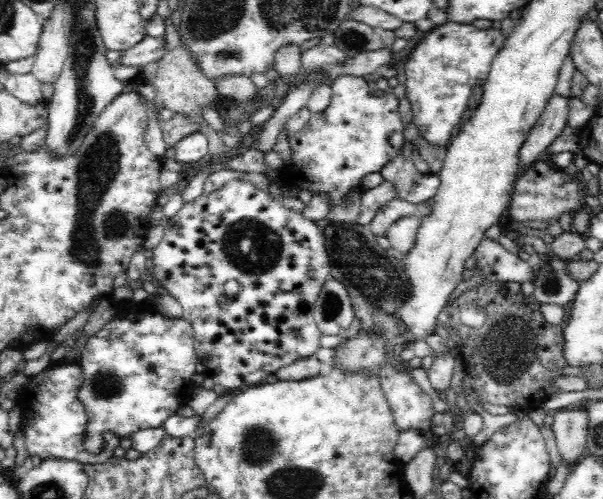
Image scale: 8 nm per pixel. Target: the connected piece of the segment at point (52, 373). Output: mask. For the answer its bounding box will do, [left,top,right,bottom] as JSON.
[16,355,121,464]

